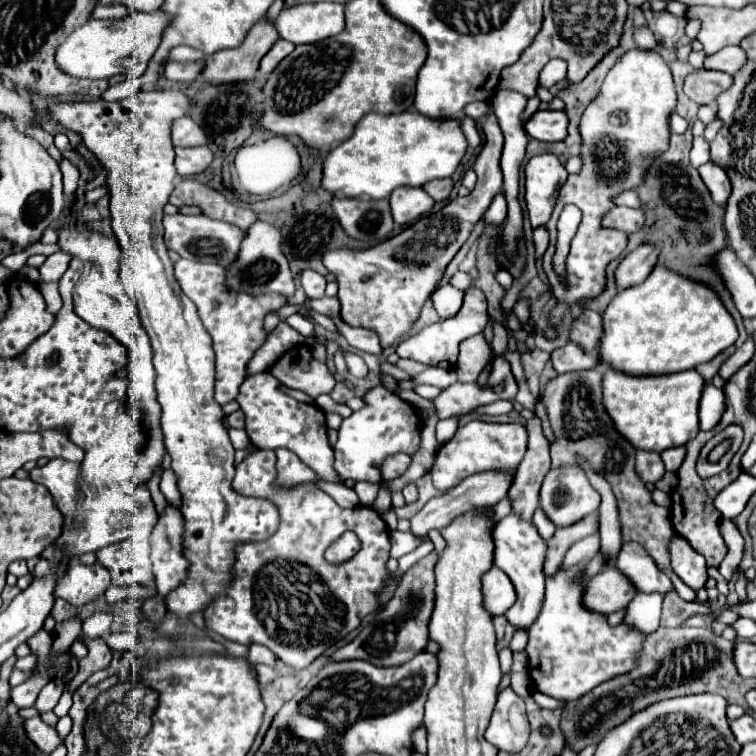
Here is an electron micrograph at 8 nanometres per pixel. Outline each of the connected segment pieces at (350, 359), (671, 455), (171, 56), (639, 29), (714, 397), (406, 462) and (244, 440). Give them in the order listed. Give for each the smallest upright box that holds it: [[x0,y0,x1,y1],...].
[[344,353,368,378],[662,446,686,472],[166,46,204,62],[632,24,656,48],[700,384,724,430],[382,454,412,480],[230,428,250,448]]

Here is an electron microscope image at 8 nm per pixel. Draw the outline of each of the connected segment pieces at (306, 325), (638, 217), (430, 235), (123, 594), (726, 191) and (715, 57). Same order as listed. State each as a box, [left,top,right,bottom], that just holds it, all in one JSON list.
[[286,314,314,336],[602,206,644,234],[324,102,502,346],[104,586,130,604],[698,162,730,206],[704,46,746,74]]

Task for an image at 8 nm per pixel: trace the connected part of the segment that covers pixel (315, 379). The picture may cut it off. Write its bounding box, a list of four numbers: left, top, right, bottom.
[270,344,336,398]

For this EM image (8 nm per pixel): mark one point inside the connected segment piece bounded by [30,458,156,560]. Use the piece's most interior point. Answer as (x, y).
(110, 514)

